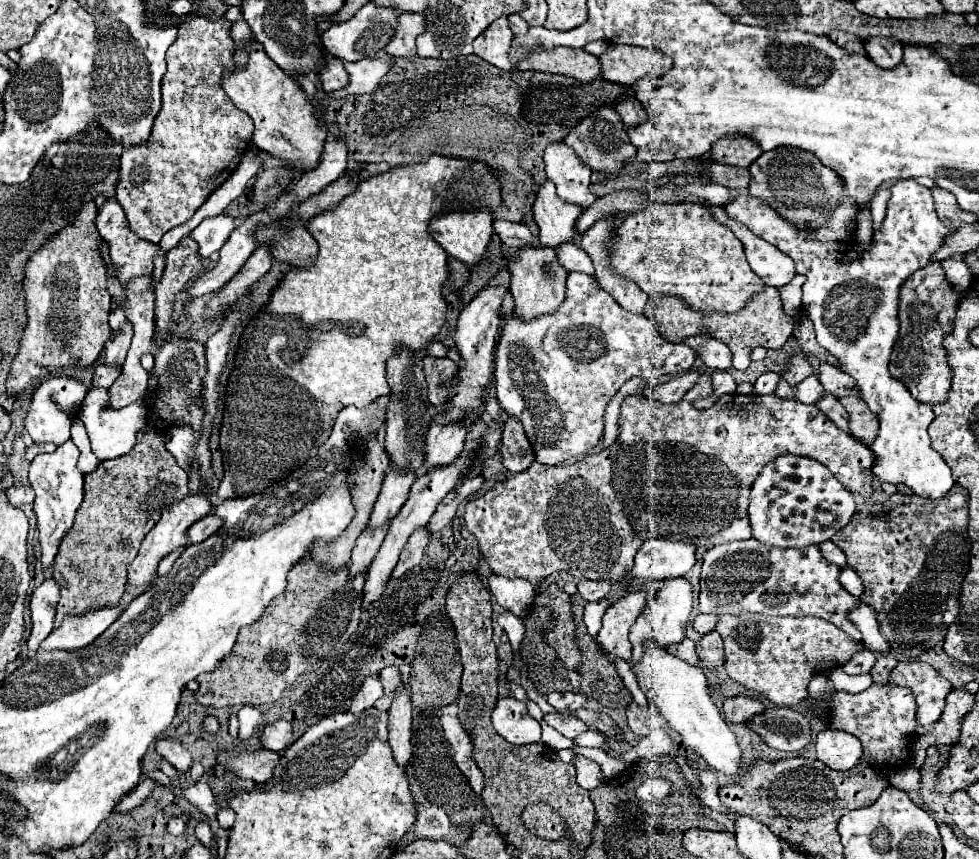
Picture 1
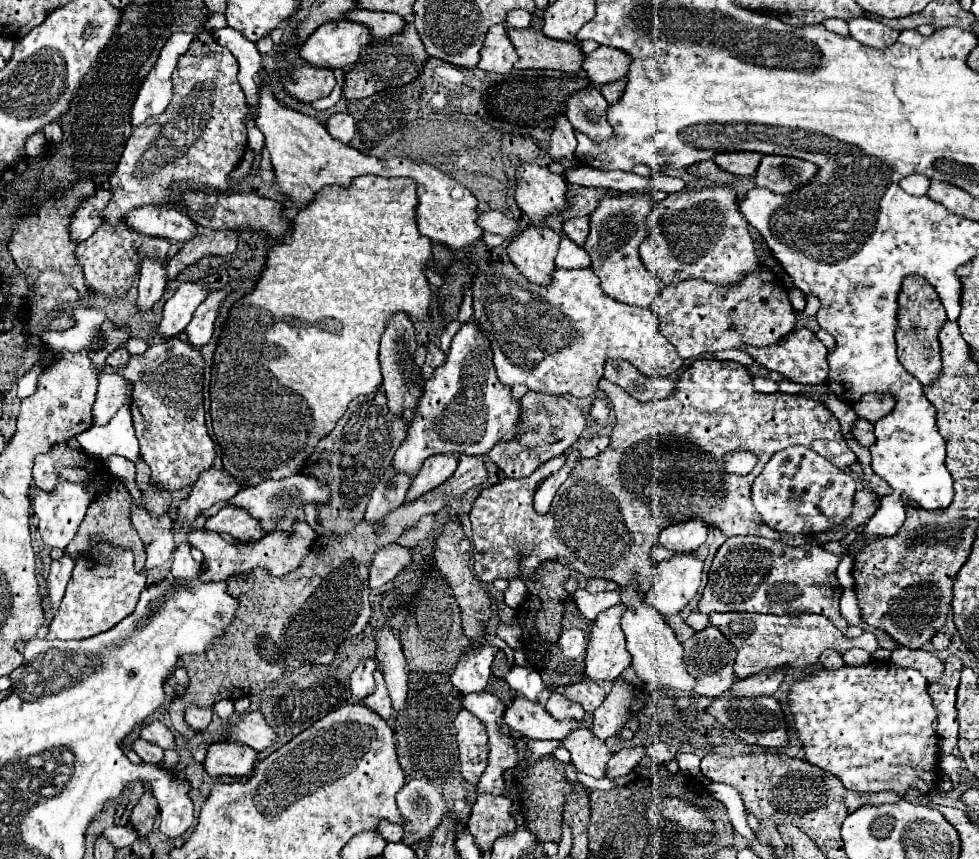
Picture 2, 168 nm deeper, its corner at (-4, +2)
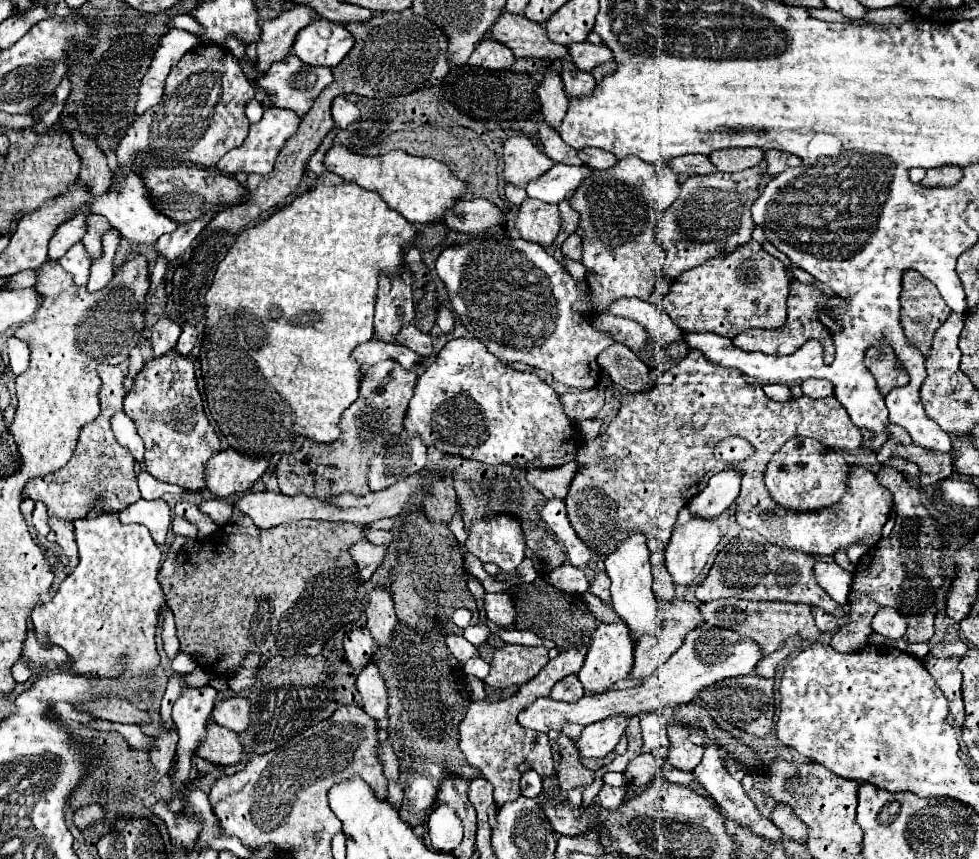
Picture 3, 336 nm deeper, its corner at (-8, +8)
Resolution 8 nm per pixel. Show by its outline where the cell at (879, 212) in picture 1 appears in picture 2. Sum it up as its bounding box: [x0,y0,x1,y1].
[900,174,930,196]

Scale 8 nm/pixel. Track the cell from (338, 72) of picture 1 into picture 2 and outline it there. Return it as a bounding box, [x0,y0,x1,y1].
[286,66,336,102]

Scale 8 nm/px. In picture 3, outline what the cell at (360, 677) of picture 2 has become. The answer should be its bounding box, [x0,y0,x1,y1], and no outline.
[344,628,374,670]

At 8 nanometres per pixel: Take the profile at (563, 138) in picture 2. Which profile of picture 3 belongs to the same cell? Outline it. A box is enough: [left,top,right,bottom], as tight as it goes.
[538,70,568,128]

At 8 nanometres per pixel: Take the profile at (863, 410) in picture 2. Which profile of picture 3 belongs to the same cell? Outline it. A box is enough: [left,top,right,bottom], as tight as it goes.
[864,342,908,396]

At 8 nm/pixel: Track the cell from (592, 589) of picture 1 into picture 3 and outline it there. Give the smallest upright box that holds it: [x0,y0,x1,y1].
[588,572,610,604]

